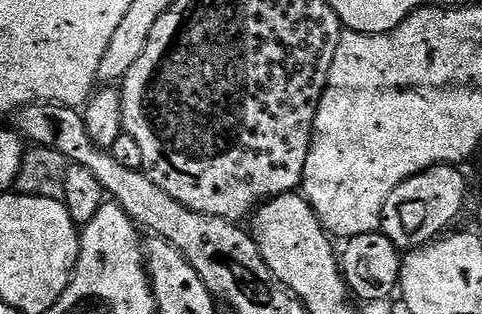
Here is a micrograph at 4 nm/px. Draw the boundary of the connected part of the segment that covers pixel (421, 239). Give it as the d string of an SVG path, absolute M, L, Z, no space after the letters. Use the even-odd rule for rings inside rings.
M453 165L432 167L403 181L387 197L381 214L380 230L402 252L408 253L415 247L432 243L457 219L465 203L465 175ZM442 230L442 231L441 231Z

